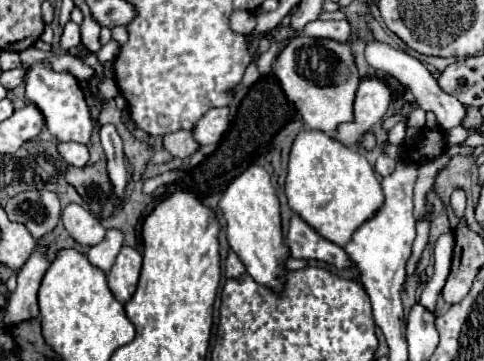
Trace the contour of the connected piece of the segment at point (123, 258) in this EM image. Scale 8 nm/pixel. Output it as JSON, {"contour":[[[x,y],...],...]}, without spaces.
{"contour":[[[124,246],[108,272],[108,288],[116,296],[118,302],[126,304],[136,292],[138,278],[142,268],[142,254],[136,248]]]}

